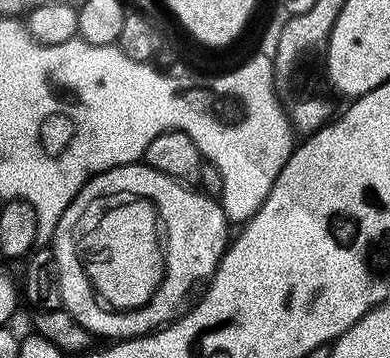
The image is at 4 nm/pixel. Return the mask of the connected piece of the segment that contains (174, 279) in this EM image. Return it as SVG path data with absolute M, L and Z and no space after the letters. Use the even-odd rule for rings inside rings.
M146 164L115 166L100 174L94 174L77 192L75 199L65 208L63 215L55 226L53 249L55 251L55 267L59 269L59 291L63 297L62 309L68 310L82 326L93 336L99 334L103 340L122 340L137 338L148 332L154 332L175 321L200 297L201 287L211 281L215 269L219 266L223 253L229 245L229 223L222 205L216 199L203 193L198 188L181 185L177 180L157 172ZM118 190L139 190L140 194L150 195L159 203L163 218L167 216L167 238L171 238L171 254L167 256L167 282L163 282L163 290L159 290L159 298L151 302L151 310L139 310L139 314L131 314L127 322L119 322L119 318L107 318L107 313L98 310L91 303L87 291L87 283L79 274L79 265L74 260L69 248L71 239L71 222L79 222L79 214L83 214L83 206L95 198L95 194L111 194Z

